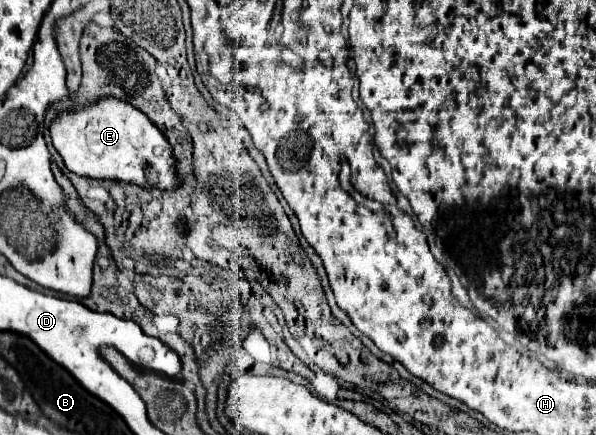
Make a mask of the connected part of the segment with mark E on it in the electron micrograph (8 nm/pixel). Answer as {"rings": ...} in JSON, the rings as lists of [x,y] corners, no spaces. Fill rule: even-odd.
{"rings":[[[105,98],[79,112],[61,114],[59,120],[51,124],[51,138],[65,166],[79,176],[131,182],[141,188],[157,188],[163,192],[177,192],[183,184],[179,160],[165,134],[161,134],[141,110],[123,100]]]}

